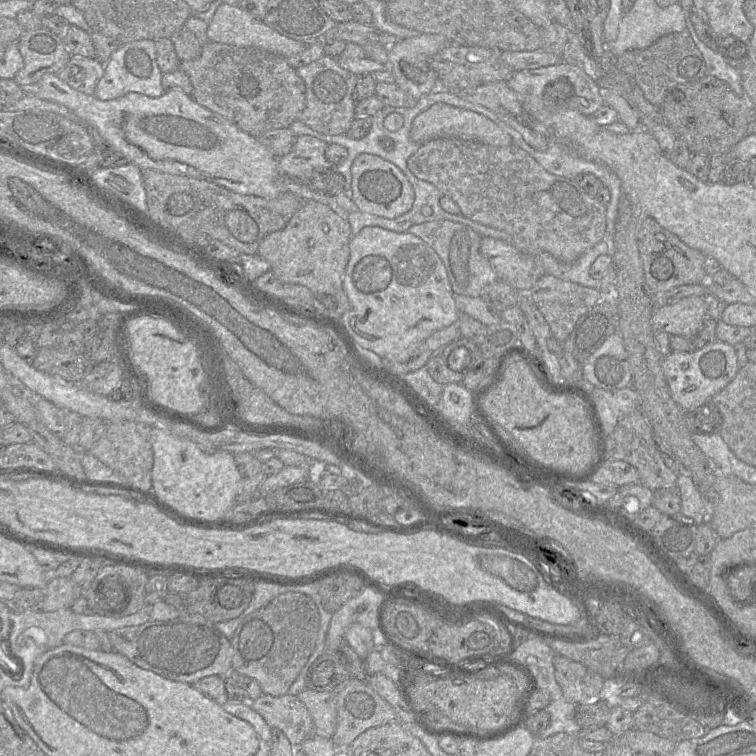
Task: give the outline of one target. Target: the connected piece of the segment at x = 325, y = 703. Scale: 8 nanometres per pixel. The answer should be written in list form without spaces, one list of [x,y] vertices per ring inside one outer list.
[[[305,688],[297,697],[307,707],[314,724],[314,734],[331,738],[336,730],[336,693],[315,691]]]

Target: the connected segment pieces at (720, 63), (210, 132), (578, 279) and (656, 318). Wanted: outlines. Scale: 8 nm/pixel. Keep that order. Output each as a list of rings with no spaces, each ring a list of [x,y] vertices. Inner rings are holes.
[[[685,19],[685,24],[695,45],[704,57],[707,75],[726,82],[735,94],[744,96],[740,71],[729,65],[715,47],[709,46],[698,37],[690,19]]]
[[[48,73],[28,90],[41,99],[68,108],[88,127],[96,128],[101,137],[112,147],[113,153],[121,153],[129,163],[136,164],[141,169],[152,168],[169,174],[206,180],[240,195],[274,199],[287,191],[289,177],[280,171],[279,158],[270,149],[226,118],[202,107],[180,89],[172,89],[158,98],[131,92],[116,99],[102,101],[94,95],[86,95],[73,89],[57,74]]]
[[[602,240],[572,263],[561,262],[549,253],[539,253],[535,257],[540,260],[546,274],[586,287],[598,288],[600,281],[591,277],[590,267],[597,257],[606,254],[612,256],[612,244]]]
[[[689,296],[662,307],[655,307],[651,316],[654,331],[692,338],[707,317],[707,297]]]

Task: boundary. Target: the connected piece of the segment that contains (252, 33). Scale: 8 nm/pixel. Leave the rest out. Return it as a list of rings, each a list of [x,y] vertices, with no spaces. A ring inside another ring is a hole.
[[[221,3],[208,23],[207,36],[210,42],[237,47],[254,47],[289,58],[301,53],[311,42],[302,42],[288,38],[243,10],[239,5]]]

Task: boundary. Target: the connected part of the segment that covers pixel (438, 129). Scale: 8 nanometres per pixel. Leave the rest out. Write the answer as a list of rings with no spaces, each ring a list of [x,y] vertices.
[[[435,103],[427,110],[418,114],[413,120],[410,136],[413,141],[419,144],[424,144],[435,138],[458,138],[479,141],[494,147],[509,146],[513,143],[509,134],[501,130],[485,116],[445,103]]]

